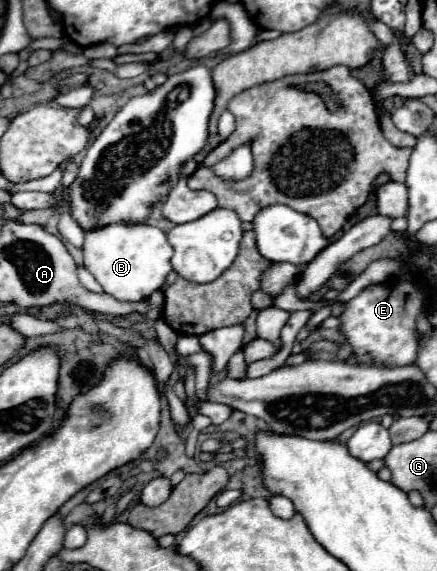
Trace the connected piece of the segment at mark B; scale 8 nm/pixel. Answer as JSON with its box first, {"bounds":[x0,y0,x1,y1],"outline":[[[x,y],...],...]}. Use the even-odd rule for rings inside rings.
{"bounds":[83,223,173,301],"outline":[[[109,223],[107,227],[93,227],[83,233],[85,269],[101,283],[105,293],[117,301],[145,301],[153,291],[161,289],[167,275],[173,271],[173,247],[167,243],[167,235],[159,227],[149,223]]]}

